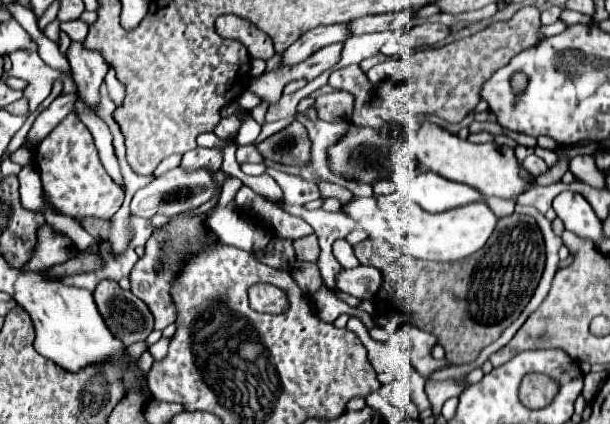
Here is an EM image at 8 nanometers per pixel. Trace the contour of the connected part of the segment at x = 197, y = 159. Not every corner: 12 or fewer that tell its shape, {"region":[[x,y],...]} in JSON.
{"region":[[196,147],[182,155],[180,169],[194,171],[222,165],[220,149]]}

